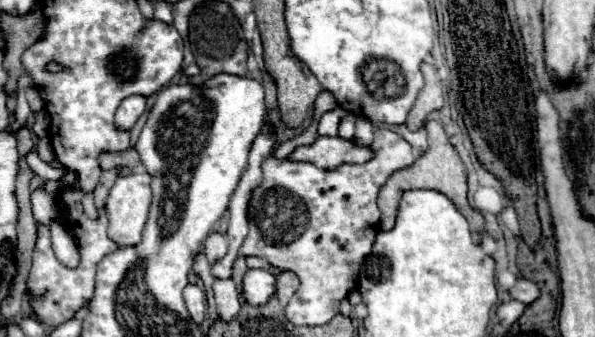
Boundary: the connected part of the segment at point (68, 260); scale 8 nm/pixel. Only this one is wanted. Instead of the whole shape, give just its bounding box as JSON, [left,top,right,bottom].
[50,222,80,268]

